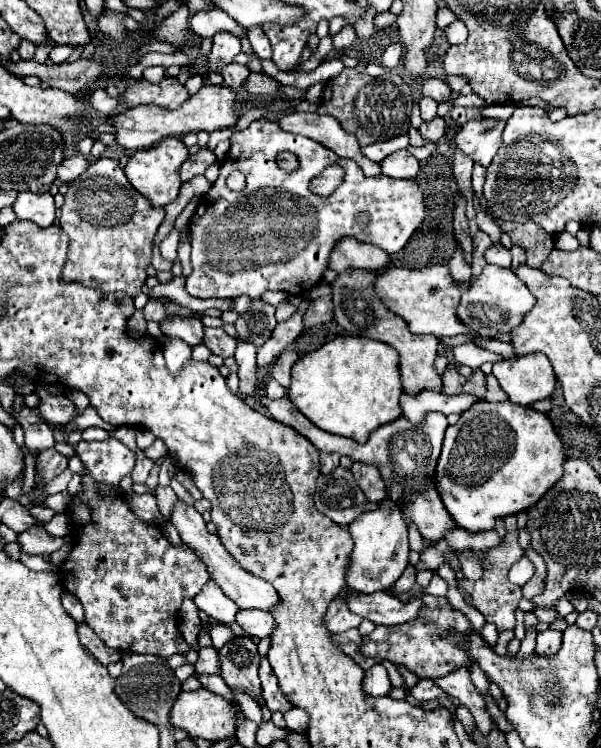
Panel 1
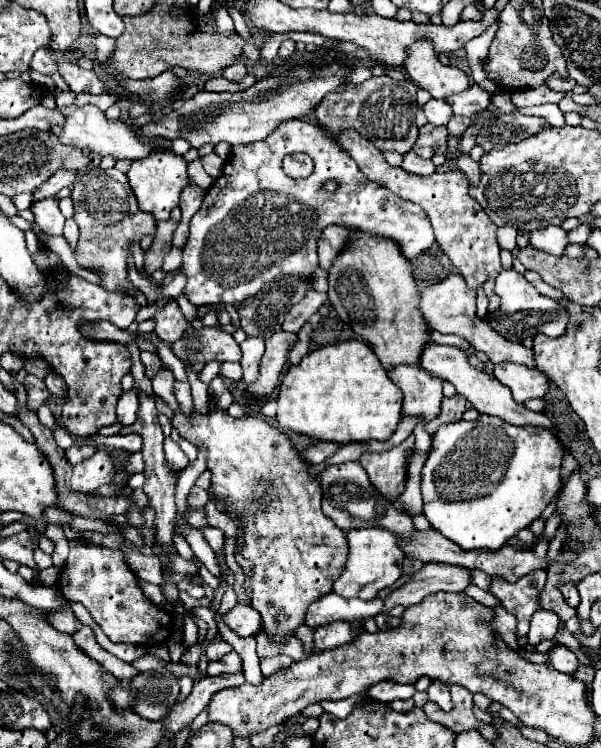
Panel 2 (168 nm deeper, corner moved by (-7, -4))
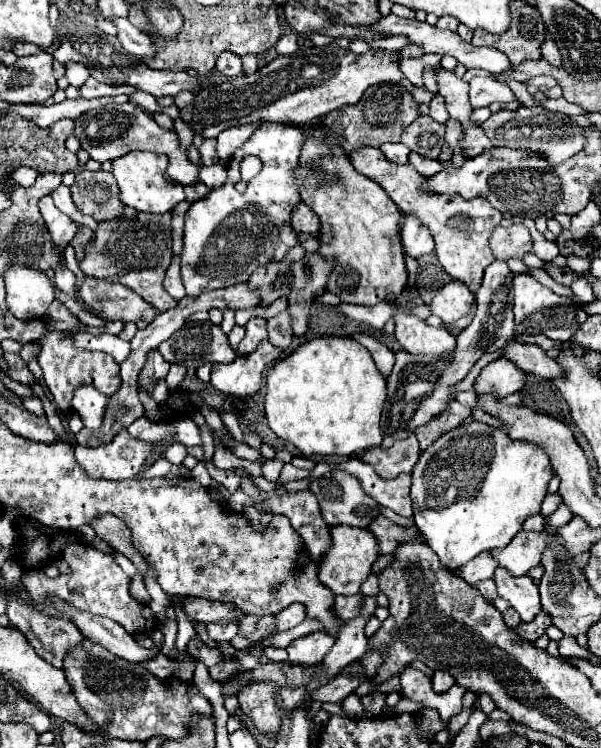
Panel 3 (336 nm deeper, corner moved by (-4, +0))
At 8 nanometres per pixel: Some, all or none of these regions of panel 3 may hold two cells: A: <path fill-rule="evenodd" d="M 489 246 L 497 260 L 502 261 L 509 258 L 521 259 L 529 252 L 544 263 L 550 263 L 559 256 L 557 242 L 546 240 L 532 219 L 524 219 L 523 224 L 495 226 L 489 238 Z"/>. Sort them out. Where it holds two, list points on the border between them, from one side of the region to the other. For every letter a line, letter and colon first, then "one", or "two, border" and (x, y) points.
A: two, border (523, 224), (530, 237), (530, 251)

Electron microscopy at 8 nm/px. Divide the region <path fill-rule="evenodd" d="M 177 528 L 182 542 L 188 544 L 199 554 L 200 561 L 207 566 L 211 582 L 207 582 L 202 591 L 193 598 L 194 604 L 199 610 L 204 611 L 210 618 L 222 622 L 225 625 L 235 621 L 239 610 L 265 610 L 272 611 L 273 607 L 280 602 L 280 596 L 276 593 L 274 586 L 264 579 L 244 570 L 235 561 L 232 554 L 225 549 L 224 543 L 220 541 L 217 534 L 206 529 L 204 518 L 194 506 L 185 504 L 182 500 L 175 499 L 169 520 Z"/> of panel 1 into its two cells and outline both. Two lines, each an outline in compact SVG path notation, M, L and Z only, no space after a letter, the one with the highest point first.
M175 499L169 520L177 528L182 542L188 544L199 554L200 561L207 566L211 581L220 586L223 594L238 605L239 610L265 610L272 611L273 607L280 602L280 596L276 593L274 586L264 579L256 577L254 574L244 570L235 561L232 554L225 549L224 543L220 541L217 534L213 534L206 529L204 518L194 506L185 504L182 500Z
M213 581L204 585L202 591L193 598L193 602L199 610L204 611L210 618L225 625L232 624L235 621L236 613L239 612L238 605L226 597L220 586Z

